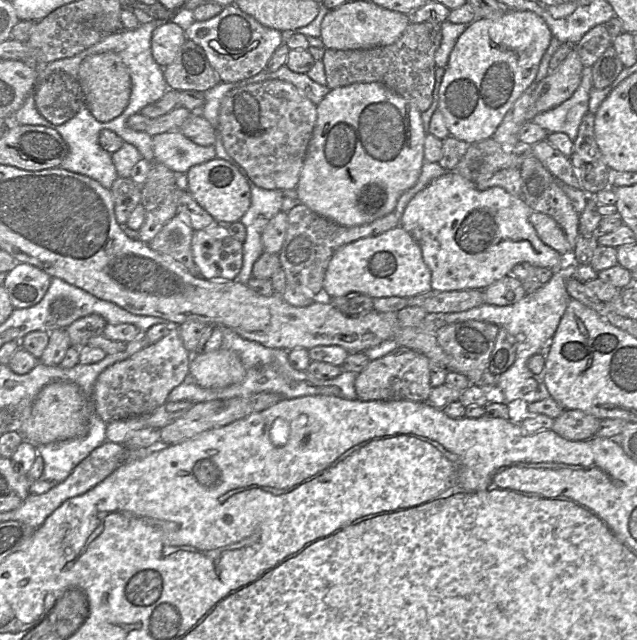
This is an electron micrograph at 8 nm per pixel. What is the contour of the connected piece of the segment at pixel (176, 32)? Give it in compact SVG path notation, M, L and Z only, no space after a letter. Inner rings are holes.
M168 21L157 27L151 39L152 56L155 61L162 67L170 65L187 37L182 27Z

